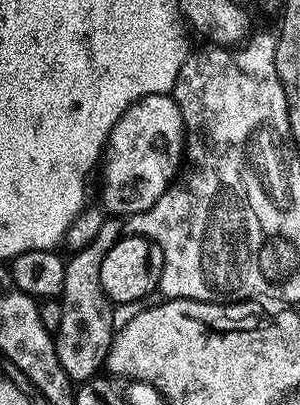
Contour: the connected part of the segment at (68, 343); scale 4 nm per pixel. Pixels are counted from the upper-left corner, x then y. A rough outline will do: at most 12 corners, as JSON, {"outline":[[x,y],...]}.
{"outline":[[109,215],[65,262],[55,335],[63,370],[84,383],[106,368],[114,306],[103,259],[123,236]]}

